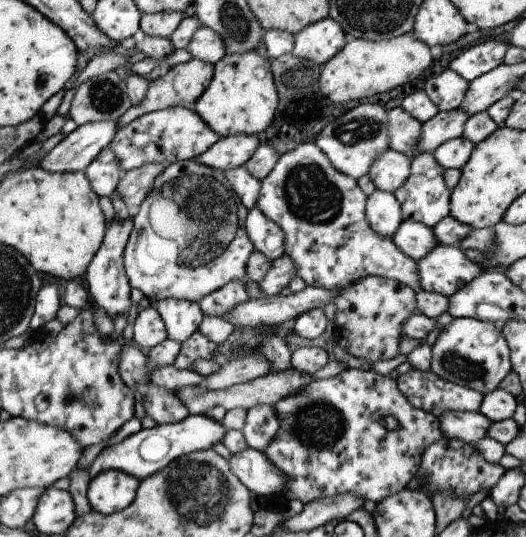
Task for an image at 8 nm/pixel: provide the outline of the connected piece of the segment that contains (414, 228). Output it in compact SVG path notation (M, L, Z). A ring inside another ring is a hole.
M402 220L391 240L406 257L415 262L426 256L438 244L431 227L412 220Z

